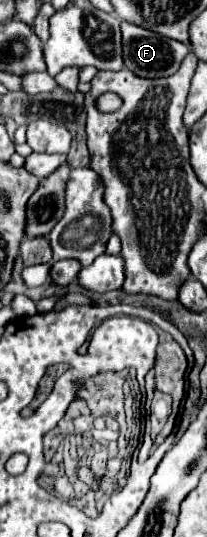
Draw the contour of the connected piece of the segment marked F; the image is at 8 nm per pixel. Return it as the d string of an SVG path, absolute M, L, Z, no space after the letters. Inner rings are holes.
M121 21L121 31L123 31L123 65L129 71L133 71L137 77L145 77L145 79L169 77L177 73L181 61L189 53L189 47L185 43L169 39L165 35L159 35L155 31L149 31L129 21Z

